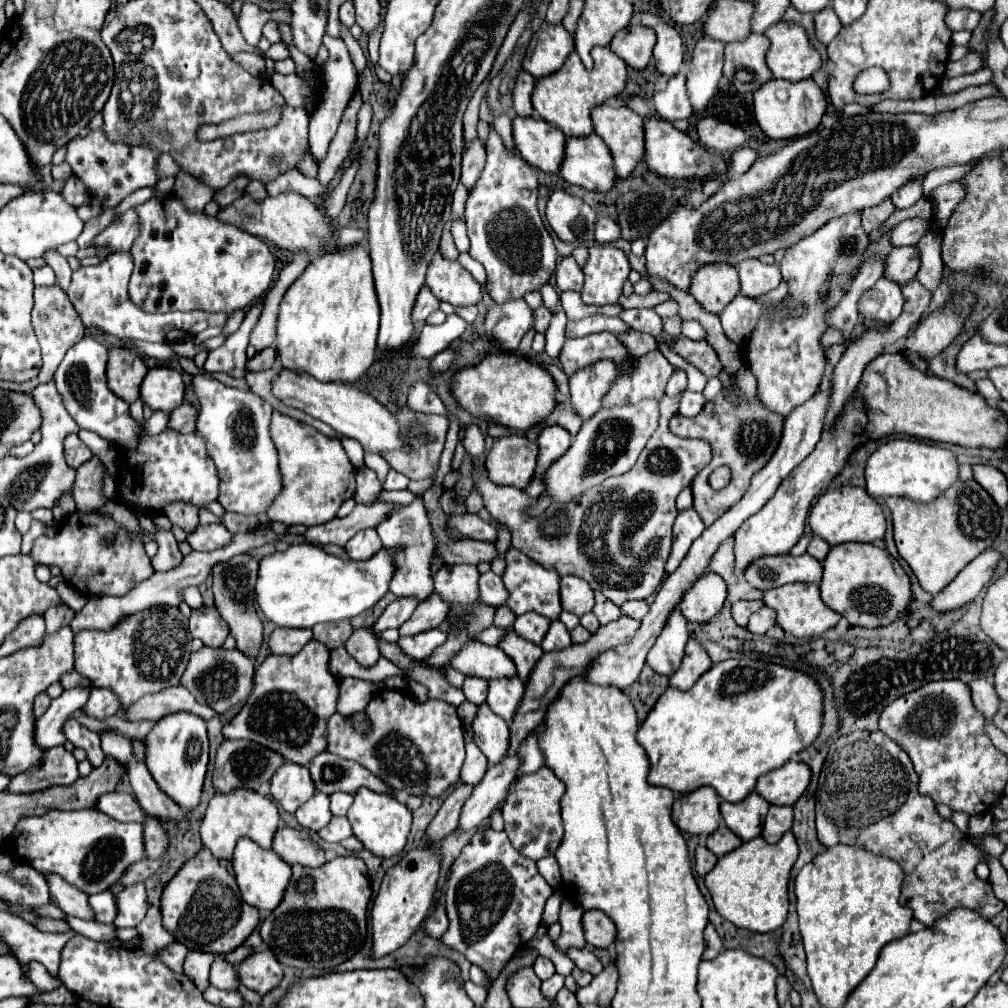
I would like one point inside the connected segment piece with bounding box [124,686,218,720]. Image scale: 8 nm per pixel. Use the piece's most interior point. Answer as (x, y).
(174, 700)

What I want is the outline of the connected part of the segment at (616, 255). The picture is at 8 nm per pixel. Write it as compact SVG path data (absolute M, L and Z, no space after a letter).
M610 244L590 246L588 260L584 264L584 304L616 304L630 272L630 262L620 248L614 248Z

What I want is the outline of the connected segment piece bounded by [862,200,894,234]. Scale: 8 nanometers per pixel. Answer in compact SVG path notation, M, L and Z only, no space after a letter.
M884 200L878 206L866 208L866 212L862 212L862 226L864 230L870 234L874 228L878 228L890 214L894 212L894 204L890 200Z

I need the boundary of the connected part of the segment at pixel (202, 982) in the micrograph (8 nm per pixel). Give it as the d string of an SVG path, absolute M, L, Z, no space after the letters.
M188 952L184 960L184 974L194 982L194 986L204 992L210 986L208 974L210 974L210 964L214 960L214 954L208 952Z

